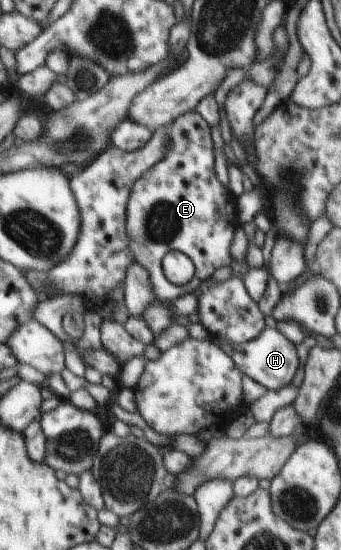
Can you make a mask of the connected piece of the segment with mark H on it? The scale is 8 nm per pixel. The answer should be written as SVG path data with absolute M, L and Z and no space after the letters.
M265 327L262 334L254 340L234 344L223 340L211 338L213 343L218 345L230 358L234 366L244 375L260 383L266 390L280 390L291 385L296 371L300 365L297 349L277 329Z

